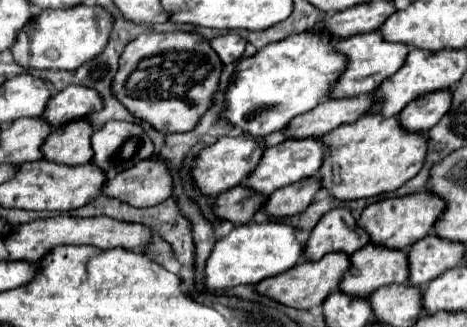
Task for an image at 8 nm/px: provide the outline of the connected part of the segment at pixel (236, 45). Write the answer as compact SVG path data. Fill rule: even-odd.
M223 34L223 36L213 38L211 46L221 56L223 64L231 64L231 62L241 60L245 46L247 46L247 40L241 38L239 34Z

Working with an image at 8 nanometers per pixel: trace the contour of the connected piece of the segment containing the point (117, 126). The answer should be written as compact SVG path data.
M107 122L93 134L91 142L95 150L93 162L103 168L109 178L153 156L153 140L137 122Z

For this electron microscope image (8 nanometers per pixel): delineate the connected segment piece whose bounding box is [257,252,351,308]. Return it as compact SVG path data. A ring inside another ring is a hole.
M329 252L321 260L307 260L303 264L299 262L291 270L259 282L257 284L257 292L265 294L269 298L275 298L275 300L279 300L285 306L293 306L293 308L315 308L315 306L321 306L325 302L325 298L339 288L341 278L349 270L351 270L351 262L349 262L349 256L347 254L343 254L343 252Z

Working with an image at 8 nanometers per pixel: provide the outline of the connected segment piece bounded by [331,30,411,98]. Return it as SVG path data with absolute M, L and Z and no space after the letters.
M379 30L367 32L367 34L355 34L355 36L347 38L347 40L339 40L339 46L337 48L343 54L347 54L349 64L347 64L347 70L343 72L343 76L339 78L339 82L337 82L331 98L359 96L359 94L365 94L365 92L375 90L383 80L391 78L391 74L395 74L403 66L403 62L407 60L407 54L411 50L403 42L387 42L381 36Z

